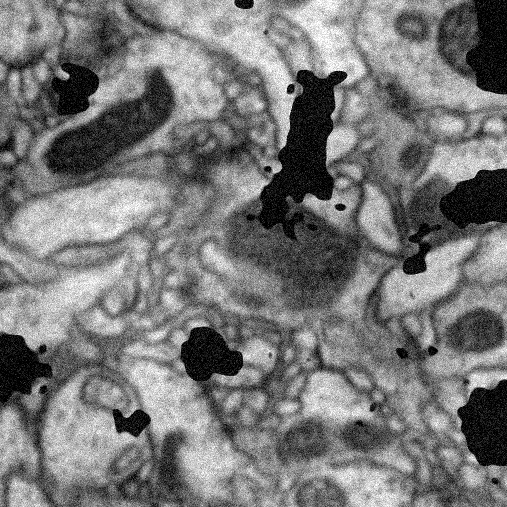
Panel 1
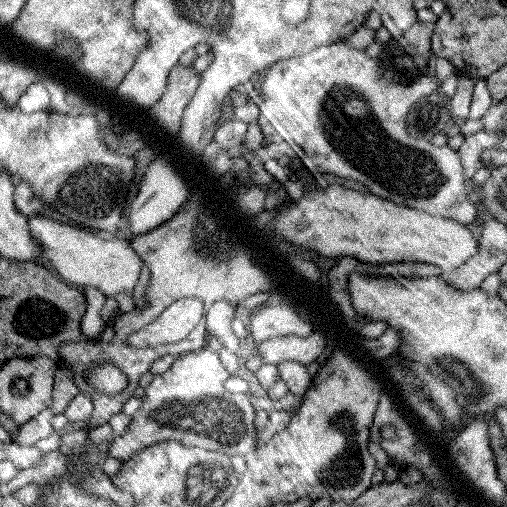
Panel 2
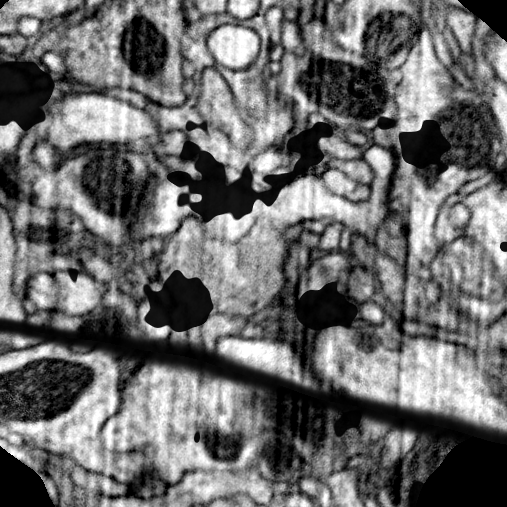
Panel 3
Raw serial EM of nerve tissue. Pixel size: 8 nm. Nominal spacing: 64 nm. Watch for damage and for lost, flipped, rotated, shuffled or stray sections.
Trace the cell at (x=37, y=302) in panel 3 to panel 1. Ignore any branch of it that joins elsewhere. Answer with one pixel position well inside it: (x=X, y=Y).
(x=355, y=108)

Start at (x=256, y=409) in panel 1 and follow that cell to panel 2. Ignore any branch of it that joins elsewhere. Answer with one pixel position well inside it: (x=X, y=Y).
(x=266, y=375)

